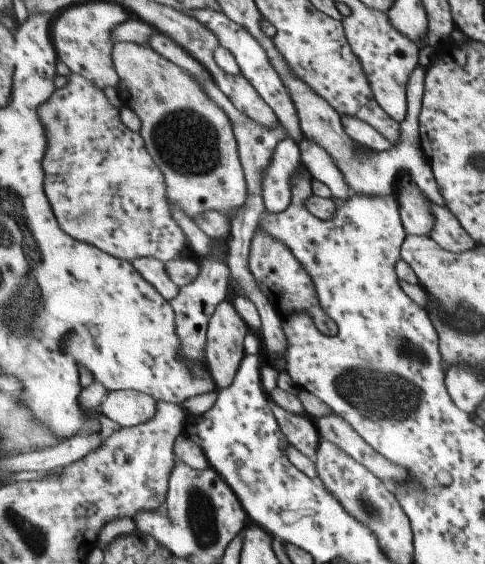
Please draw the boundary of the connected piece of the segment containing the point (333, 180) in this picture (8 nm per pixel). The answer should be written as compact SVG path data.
M307 136L291 138L295 139L301 147L307 169L312 177L325 184L335 199L347 200L355 195L355 191L347 186L334 159L321 145Z

